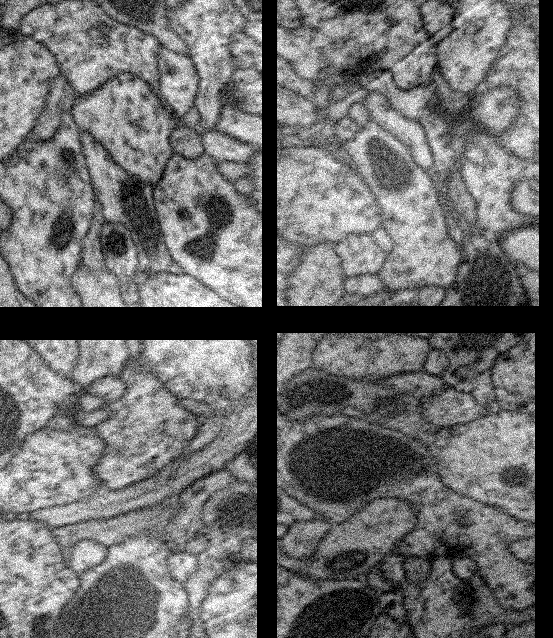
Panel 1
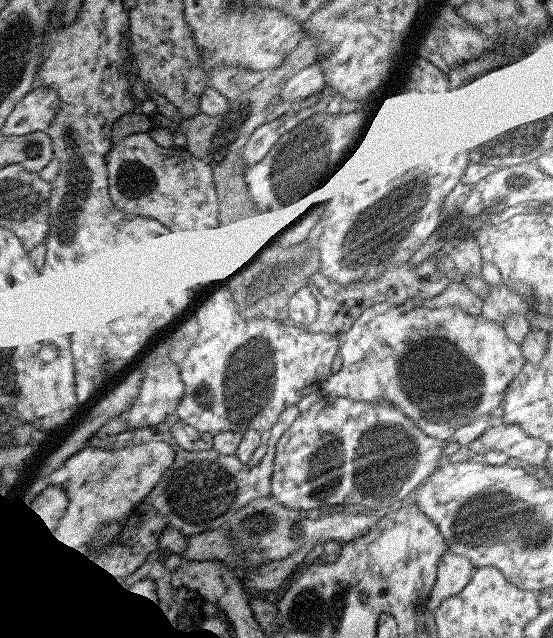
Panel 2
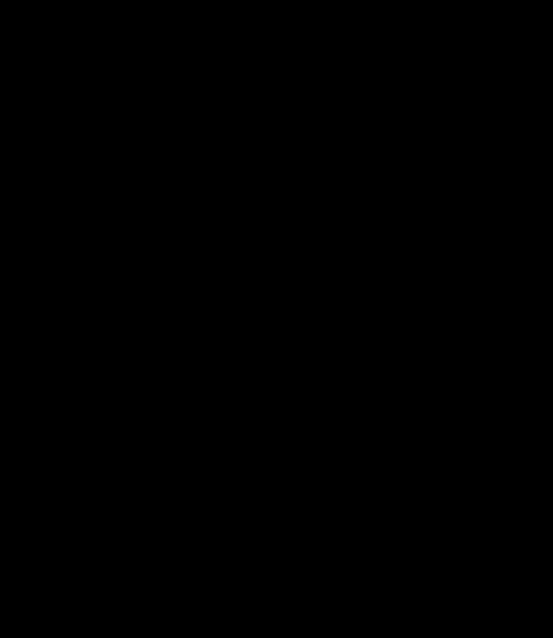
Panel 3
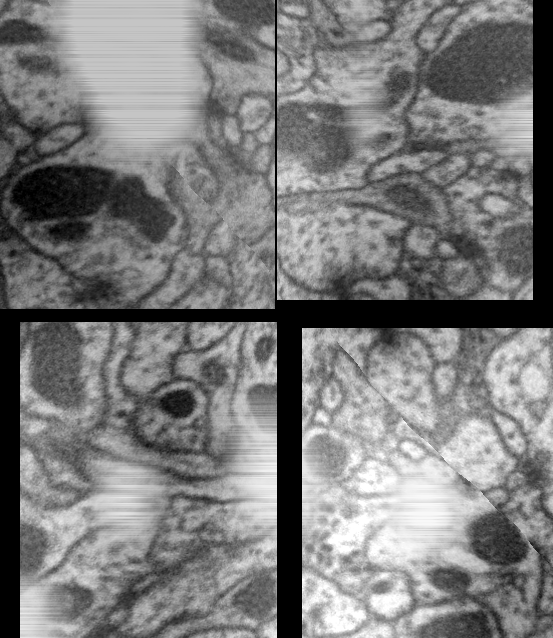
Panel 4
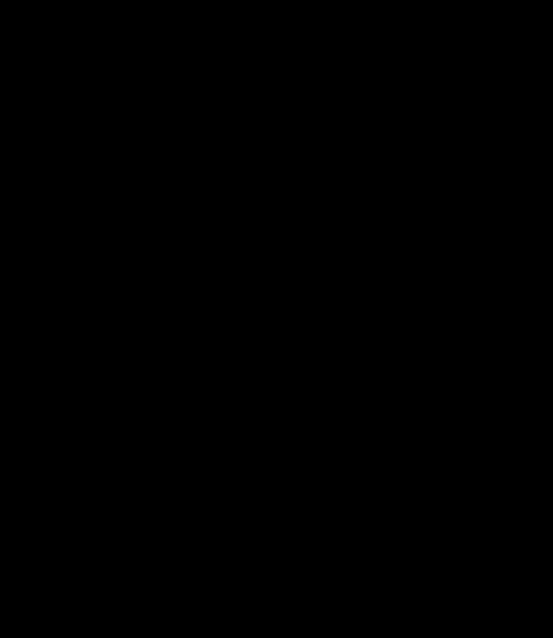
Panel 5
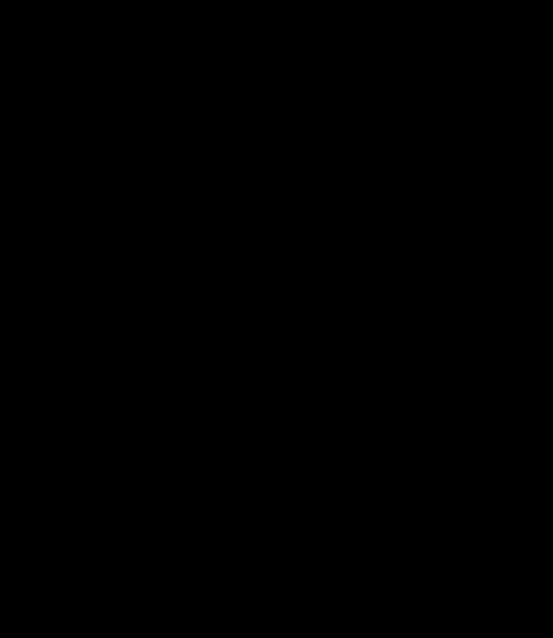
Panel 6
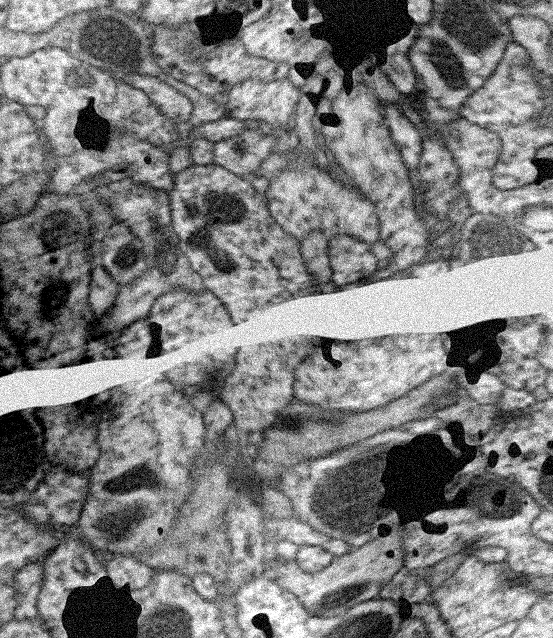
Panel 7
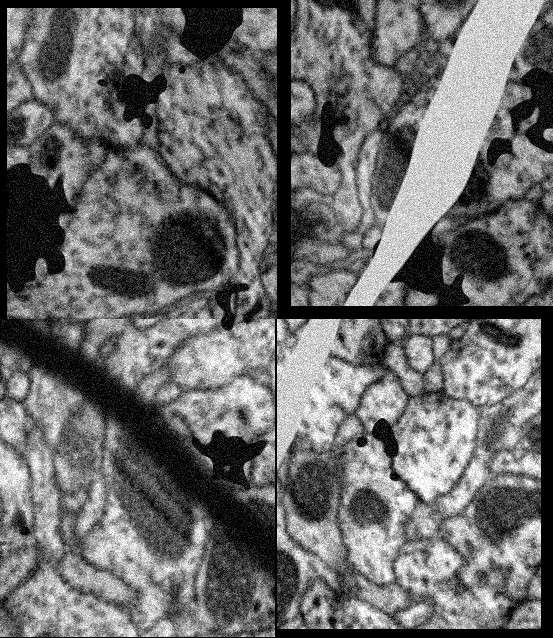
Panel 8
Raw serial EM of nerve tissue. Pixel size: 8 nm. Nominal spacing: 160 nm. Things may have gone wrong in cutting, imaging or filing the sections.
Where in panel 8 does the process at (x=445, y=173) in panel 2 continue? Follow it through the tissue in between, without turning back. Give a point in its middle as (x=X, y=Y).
(x=85, y=23)

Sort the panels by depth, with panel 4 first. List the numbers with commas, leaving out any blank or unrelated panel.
4, 7, 1, 8, 2

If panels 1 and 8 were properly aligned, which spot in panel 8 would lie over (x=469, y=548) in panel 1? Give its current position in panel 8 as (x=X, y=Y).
(x=142, y=387)

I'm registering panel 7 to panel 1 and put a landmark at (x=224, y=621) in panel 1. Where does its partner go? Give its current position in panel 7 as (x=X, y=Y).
(x=247, y=633)

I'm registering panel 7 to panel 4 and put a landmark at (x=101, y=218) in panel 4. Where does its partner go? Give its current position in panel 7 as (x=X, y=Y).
(x=147, y=475)

